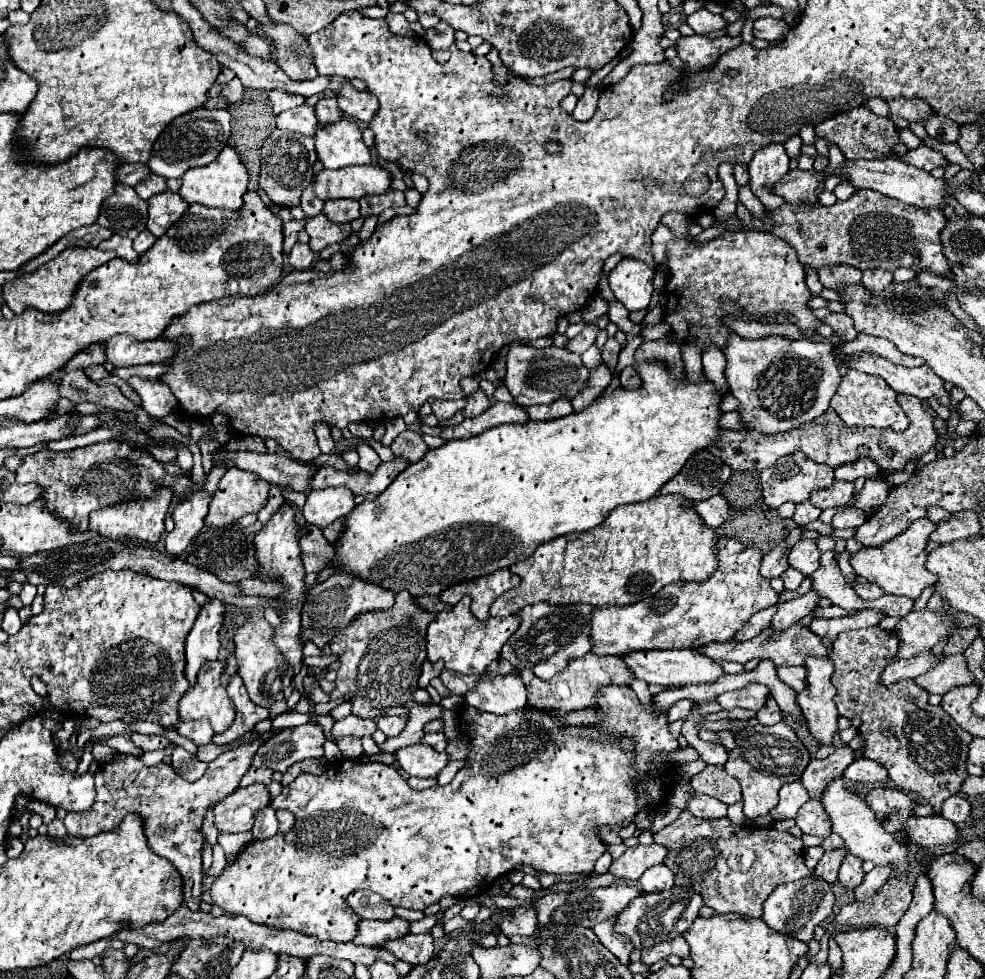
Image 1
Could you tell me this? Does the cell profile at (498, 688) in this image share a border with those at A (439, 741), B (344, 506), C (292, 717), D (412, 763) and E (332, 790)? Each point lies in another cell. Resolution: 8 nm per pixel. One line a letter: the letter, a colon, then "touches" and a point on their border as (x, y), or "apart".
A: apart
B: apart
C: apart
D: apart
E: touches (492, 712)

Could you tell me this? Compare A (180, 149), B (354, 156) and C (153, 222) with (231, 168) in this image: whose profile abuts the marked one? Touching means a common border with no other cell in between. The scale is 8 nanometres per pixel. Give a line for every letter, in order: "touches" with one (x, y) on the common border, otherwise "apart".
A: touches (205, 164)
B: apart
C: touches (183, 198)

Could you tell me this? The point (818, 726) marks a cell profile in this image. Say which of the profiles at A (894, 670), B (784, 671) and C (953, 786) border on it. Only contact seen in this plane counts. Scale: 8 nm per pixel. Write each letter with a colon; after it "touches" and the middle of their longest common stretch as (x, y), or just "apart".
A: apart
B: touches (805, 679)
C: touches (833, 685)

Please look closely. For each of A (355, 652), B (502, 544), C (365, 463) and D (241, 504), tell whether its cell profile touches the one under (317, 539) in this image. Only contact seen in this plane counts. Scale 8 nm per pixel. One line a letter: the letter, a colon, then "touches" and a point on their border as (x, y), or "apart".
A: apart
B: touches (335, 555)
C: apart
D: apart

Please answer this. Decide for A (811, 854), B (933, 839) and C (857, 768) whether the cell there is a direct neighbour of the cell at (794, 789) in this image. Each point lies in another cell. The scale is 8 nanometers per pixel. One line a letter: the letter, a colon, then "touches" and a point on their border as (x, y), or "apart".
A: apart
B: apart
C: apart

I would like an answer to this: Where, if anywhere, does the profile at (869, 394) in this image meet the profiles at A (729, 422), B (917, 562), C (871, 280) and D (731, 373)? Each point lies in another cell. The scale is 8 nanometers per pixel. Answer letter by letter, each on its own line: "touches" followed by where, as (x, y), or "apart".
A: apart
B: apart
C: apart
D: touches (836, 390)

